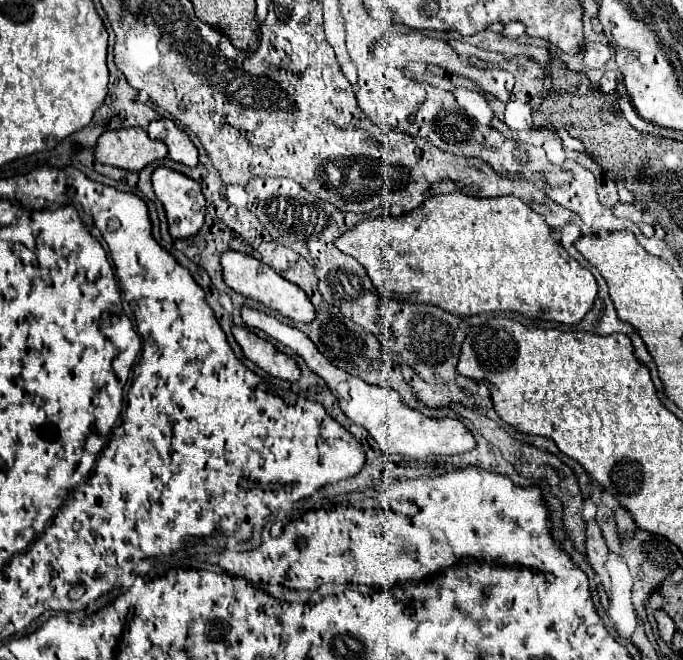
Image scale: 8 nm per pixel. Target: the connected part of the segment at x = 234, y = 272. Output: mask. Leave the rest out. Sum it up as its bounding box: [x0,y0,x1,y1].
[220,250,314,322]

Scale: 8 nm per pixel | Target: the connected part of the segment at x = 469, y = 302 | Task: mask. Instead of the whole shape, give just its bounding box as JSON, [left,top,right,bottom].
[334,194,596,324]

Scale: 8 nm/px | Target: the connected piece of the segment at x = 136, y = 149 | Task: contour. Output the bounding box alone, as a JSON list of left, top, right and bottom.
[96,128,168,170]

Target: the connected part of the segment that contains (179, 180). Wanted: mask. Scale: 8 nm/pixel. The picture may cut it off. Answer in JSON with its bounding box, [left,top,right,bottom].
[152,166,206,238]

